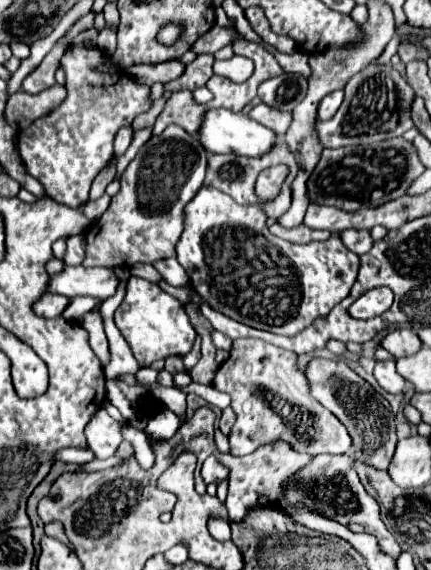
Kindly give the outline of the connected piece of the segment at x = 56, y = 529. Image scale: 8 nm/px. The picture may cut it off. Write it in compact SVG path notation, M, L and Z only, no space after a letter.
M46 523L46 525L44 525L44 531L46 531L46 535L48 535L48 537L54 537L54 539L62 541L64 545L68 545L70 549L74 549L74 545L66 539L66 533L64 533L62 523Z

